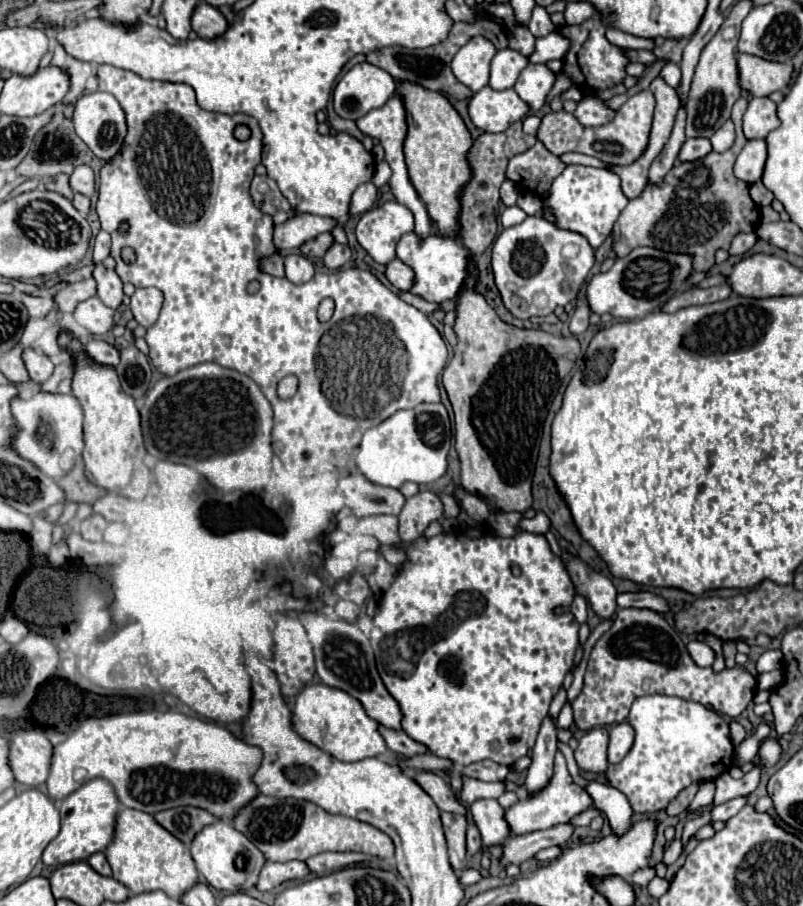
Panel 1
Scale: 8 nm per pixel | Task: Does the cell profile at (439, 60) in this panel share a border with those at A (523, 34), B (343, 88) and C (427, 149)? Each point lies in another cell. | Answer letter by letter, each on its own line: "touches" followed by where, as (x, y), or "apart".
A: touches (508, 38)
B: touches (382, 69)
C: touches (424, 87)

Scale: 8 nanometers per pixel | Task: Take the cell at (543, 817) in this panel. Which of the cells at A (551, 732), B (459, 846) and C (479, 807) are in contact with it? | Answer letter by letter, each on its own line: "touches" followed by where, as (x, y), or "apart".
A: touches (549, 778)
B: apart
C: touches (506, 822)

